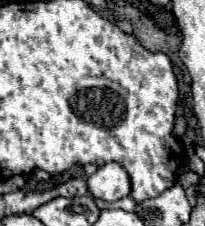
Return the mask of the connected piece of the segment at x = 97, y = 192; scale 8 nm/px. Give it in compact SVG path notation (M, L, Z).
M107 163L99 167L87 179L87 183L89 183L89 193L107 203L113 203L131 195L129 173L119 163Z

